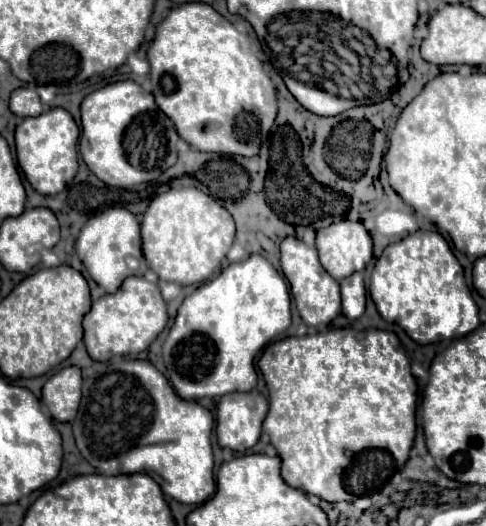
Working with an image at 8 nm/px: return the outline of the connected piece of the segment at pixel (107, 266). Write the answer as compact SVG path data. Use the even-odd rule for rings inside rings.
M119 205L109 207L109 211L103 211L101 215L95 215L85 223L81 229L77 243L75 243L77 255L87 267L91 279L101 285L107 293L117 291L117 287L123 283L129 275L141 275L145 271L145 259L141 253L141 235L139 235L139 221L133 213ZM127 257L133 257L139 261L139 269L131 269L127 265Z

